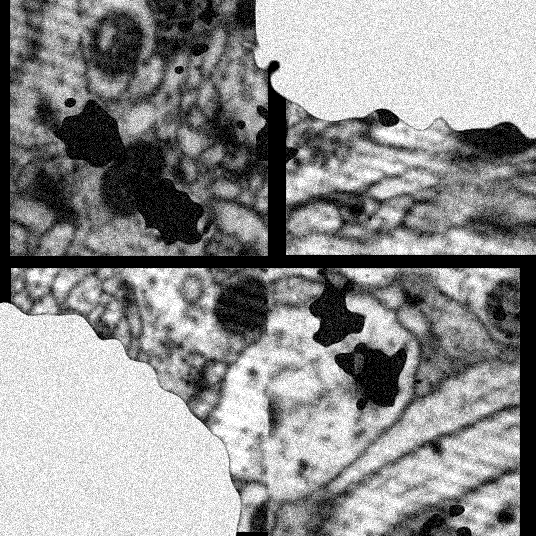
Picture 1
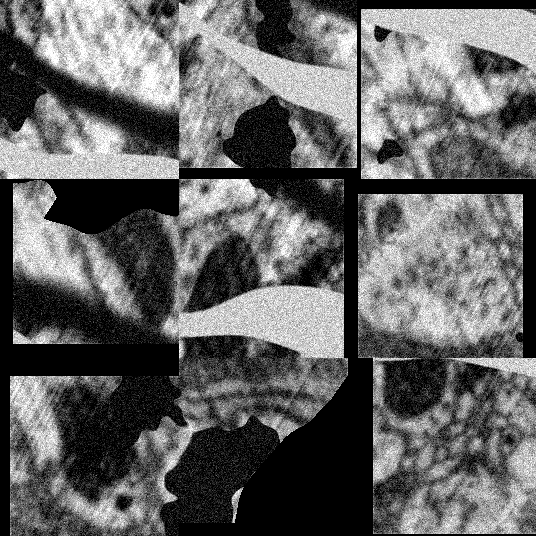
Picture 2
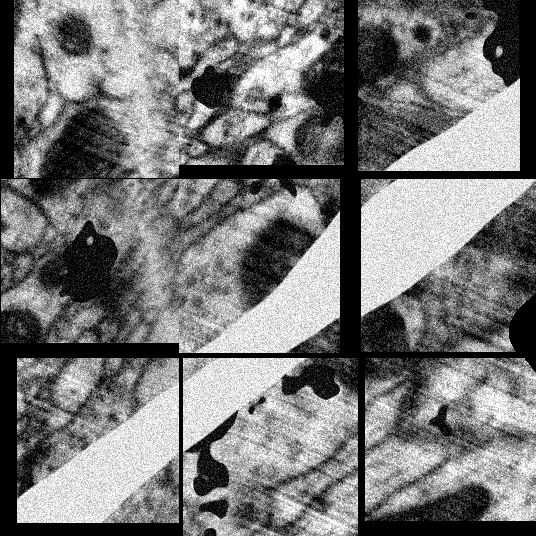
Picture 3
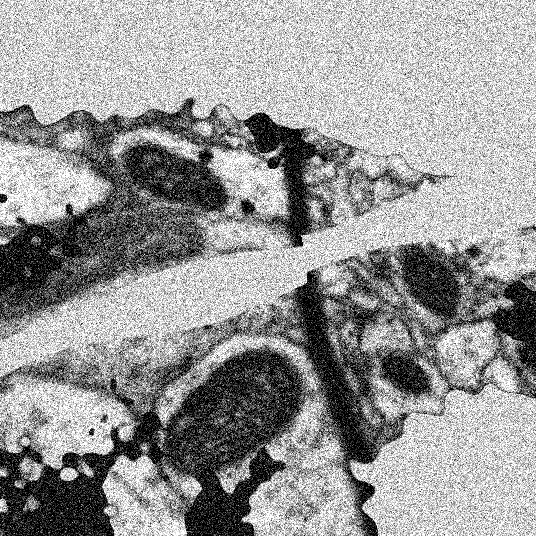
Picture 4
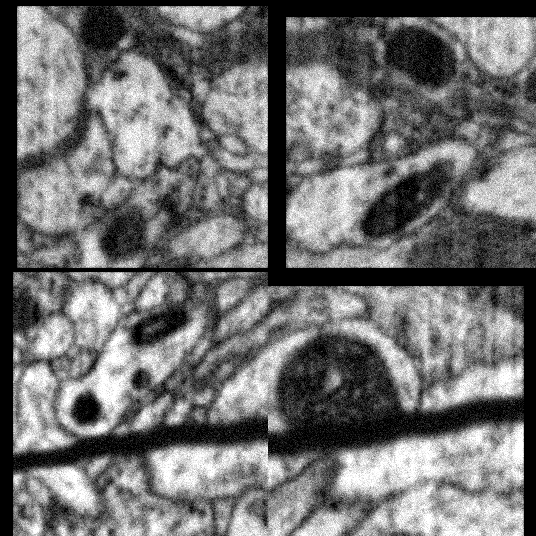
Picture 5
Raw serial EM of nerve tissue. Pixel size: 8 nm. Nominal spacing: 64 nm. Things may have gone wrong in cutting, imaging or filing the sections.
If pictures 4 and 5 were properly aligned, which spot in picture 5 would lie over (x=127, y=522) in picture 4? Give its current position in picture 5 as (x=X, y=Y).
(x=424, y=443)

